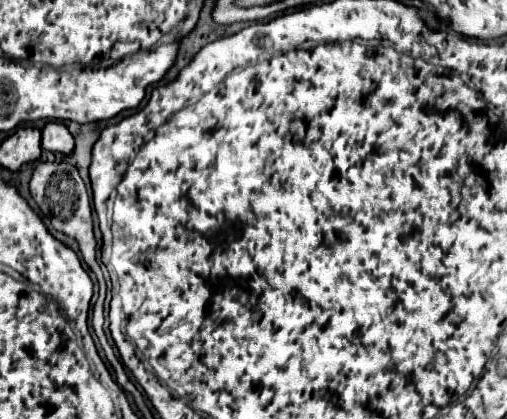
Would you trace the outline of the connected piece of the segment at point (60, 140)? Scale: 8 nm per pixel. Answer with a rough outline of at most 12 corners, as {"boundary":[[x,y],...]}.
{"boundary":[[48,122],[42,148],[70,156],[74,136],[64,124]]}

